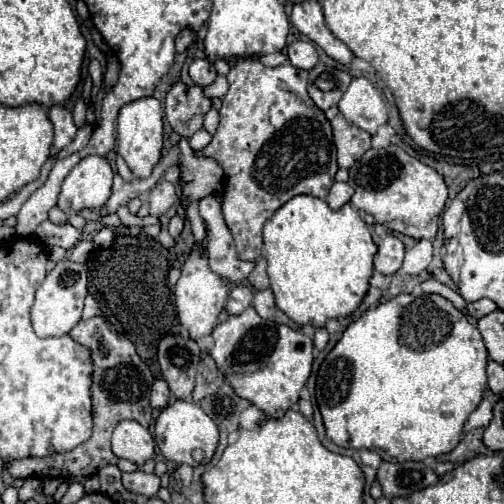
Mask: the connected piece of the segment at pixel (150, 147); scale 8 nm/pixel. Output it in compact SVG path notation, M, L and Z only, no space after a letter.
M154 96L138 98L120 108L116 120L116 152L126 160L136 178L150 176L162 156L162 104Z

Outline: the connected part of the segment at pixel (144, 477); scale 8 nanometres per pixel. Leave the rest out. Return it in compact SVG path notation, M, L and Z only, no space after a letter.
M136 470L130 474L122 474L122 486L132 494L142 494L146 498L152 498L160 490L160 478L156 474L146 474L142 470Z

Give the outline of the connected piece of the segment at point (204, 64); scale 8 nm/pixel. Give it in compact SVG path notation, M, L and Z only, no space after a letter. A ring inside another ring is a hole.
M206 58L192 60L192 64L188 68L188 74L190 74L192 82L198 84L198 86L208 86L216 78L216 70L214 70L214 66Z

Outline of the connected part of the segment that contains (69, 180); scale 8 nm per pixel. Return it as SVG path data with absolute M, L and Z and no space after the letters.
M86 156L62 182L58 208L62 212L80 212L84 208L102 208L112 188L112 168L102 156Z

